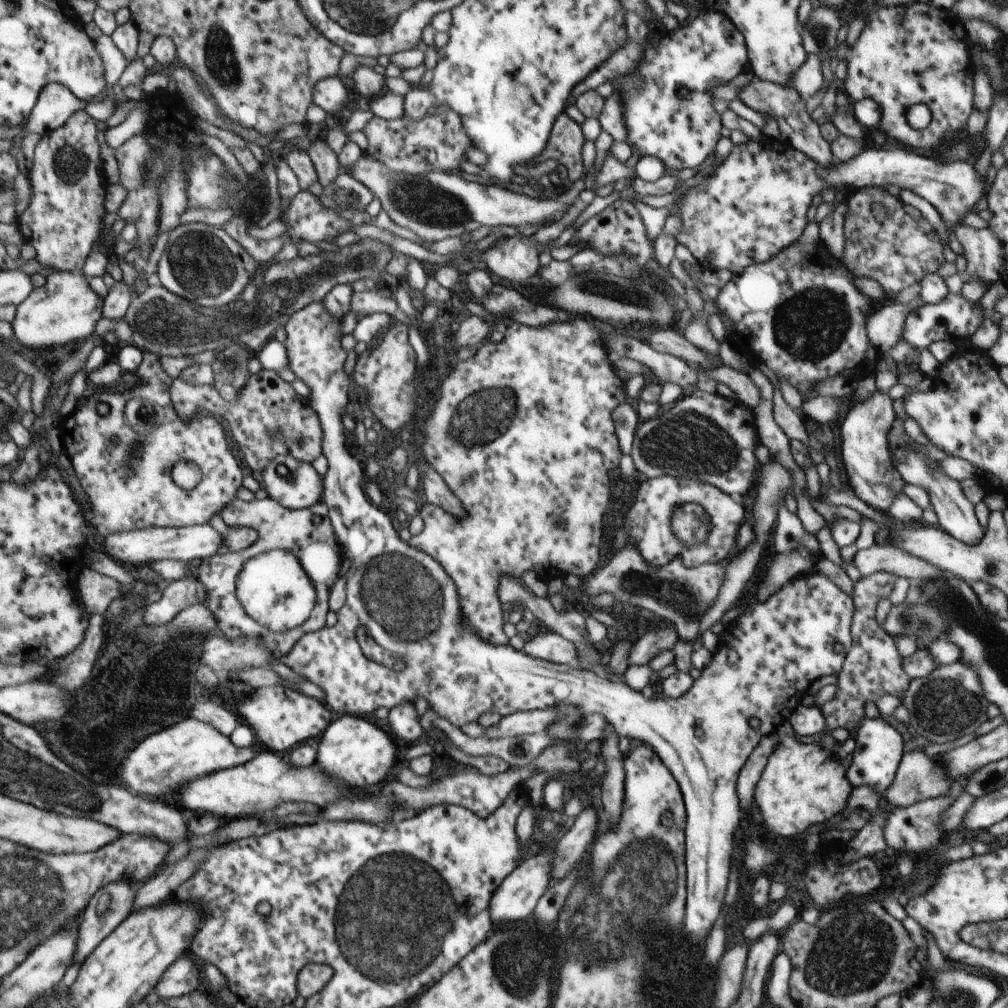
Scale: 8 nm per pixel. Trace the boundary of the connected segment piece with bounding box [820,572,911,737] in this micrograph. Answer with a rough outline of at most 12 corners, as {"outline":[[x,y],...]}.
{"outline":[[895,578],[853,584],[855,644],[820,707],[853,737],[867,701],[910,686],[894,639],[876,622]]}

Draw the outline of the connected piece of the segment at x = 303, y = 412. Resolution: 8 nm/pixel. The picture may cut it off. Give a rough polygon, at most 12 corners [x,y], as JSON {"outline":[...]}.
{"outline":[[278,372],[253,374],[231,402],[181,376],[171,386],[186,422],[228,420],[247,464],[312,463],[326,432],[311,397]]}

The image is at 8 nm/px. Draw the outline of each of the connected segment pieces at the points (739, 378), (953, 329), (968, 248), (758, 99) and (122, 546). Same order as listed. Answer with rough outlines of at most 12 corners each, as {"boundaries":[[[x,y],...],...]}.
{"boundaries":[[[722,365],[704,372],[730,387],[751,408],[760,402],[756,384],[733,368]],[[948,293],[910,311],[902,341],[959,345],[984,324],[980,300]],[[960,224],[964,281],[1003,281],[1006,252],[990,228]],[[754,76],[739,91],[782,139],[822,166],[838,162],[794,88]],[[210,524],[107,536],[124,564],[208,560],[226,546]]]}

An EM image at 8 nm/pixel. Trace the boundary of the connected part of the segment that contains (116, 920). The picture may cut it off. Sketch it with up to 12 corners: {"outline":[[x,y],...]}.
{"outline":[[112,884],[82,917],[76,962],[130,916],[142,884]]}

